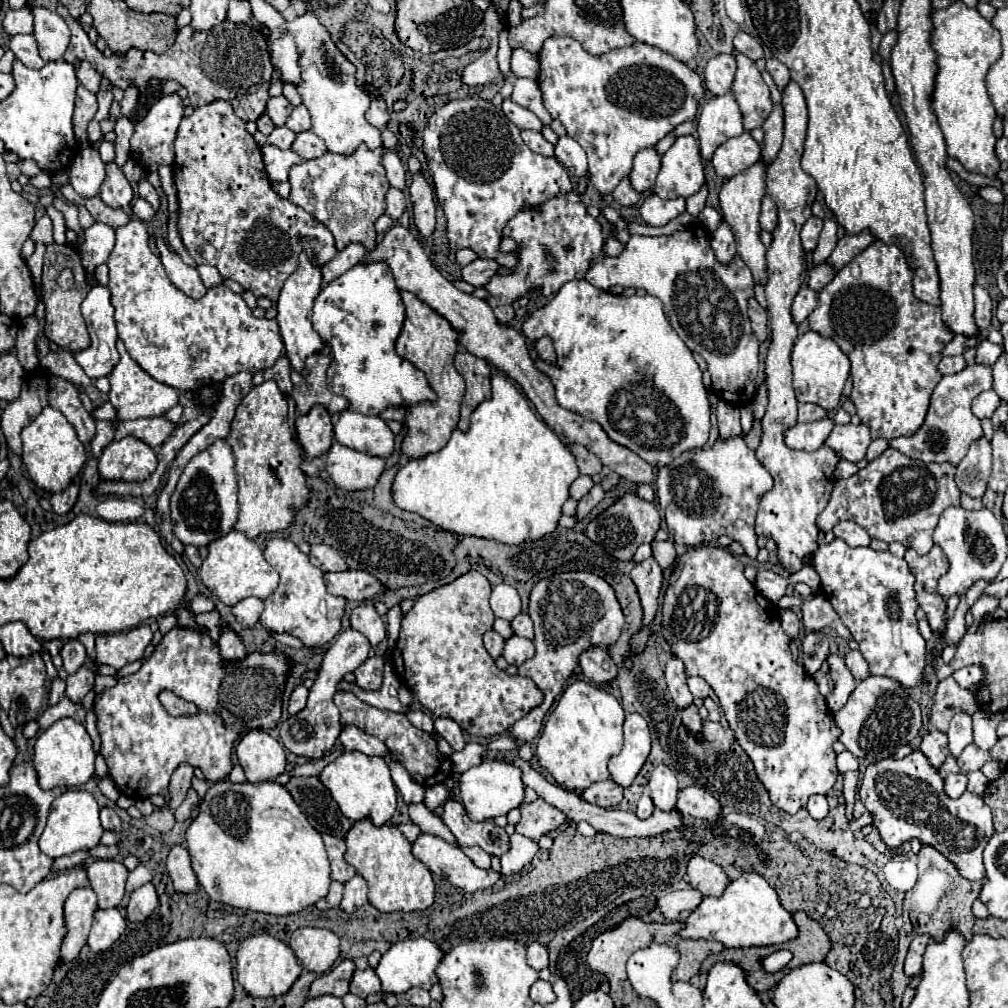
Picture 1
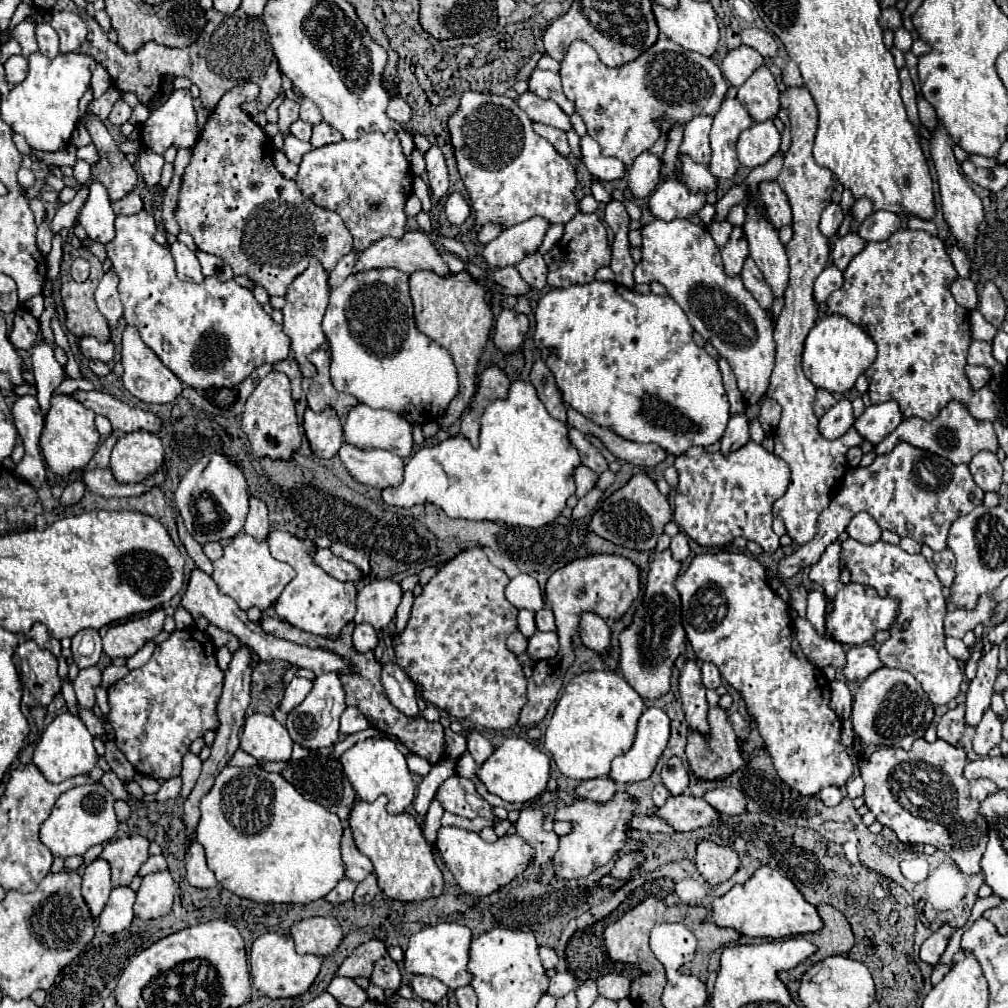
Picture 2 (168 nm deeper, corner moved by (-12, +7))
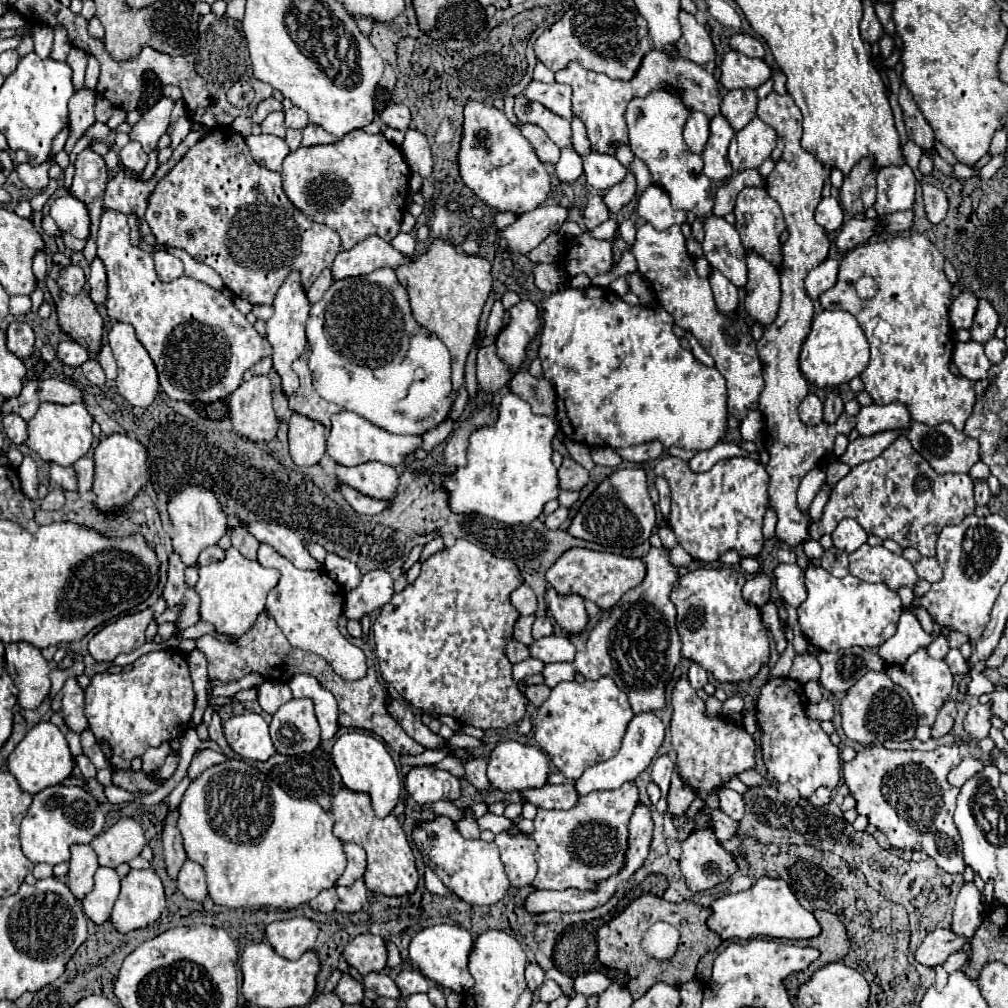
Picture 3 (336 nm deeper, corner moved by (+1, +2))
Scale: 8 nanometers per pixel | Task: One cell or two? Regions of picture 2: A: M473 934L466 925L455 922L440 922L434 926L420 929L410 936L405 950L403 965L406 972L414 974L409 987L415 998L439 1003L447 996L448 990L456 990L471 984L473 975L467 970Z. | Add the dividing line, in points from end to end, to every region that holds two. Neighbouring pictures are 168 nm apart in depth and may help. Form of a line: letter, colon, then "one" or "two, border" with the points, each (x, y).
A: two, border (414, 975), (425, 974), (435, 976), (449, 988)

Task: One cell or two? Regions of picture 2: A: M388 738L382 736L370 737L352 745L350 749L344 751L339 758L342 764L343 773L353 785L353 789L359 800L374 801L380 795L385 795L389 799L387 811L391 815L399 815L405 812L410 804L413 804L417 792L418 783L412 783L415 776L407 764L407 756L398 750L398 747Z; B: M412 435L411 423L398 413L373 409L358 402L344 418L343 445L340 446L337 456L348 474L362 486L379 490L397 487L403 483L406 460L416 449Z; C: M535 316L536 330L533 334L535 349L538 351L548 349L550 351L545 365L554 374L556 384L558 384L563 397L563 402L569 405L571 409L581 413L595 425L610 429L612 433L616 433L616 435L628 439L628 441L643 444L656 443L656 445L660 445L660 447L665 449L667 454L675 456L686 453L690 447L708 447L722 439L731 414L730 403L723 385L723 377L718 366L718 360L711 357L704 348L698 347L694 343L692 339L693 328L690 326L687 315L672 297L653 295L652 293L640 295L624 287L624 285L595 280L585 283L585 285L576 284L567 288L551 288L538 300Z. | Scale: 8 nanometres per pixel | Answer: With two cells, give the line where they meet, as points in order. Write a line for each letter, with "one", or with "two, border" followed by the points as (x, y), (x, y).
A: one
B: two, border (343, 442), (349, 442), (362, 449), (382, 448), (389, 450), (405, 461)
C: one

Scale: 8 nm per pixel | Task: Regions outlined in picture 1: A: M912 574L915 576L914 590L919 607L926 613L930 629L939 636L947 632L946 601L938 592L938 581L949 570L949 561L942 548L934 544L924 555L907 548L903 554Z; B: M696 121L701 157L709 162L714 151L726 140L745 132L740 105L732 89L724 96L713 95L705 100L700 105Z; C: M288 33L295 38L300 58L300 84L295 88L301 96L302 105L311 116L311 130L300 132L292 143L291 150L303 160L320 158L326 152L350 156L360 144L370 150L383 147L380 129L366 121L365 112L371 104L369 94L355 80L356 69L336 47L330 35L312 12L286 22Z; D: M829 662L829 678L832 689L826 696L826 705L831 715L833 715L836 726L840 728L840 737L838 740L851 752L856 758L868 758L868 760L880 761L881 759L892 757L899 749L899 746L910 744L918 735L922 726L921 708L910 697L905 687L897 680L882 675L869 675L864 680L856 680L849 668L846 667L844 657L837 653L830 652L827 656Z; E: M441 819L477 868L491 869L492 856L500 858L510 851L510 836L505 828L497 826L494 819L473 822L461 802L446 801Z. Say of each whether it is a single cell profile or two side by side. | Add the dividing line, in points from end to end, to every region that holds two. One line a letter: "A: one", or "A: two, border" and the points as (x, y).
A: one
B: one
C: two, border (310, 131), (313, 131), (325, 143), (325, 148), (328, 151)
D: two, border (859, 680), (845, 703), (838, 711), (832, 714)
E: two, border (463, 849), (466, 846), (478, 845), (490, 857)

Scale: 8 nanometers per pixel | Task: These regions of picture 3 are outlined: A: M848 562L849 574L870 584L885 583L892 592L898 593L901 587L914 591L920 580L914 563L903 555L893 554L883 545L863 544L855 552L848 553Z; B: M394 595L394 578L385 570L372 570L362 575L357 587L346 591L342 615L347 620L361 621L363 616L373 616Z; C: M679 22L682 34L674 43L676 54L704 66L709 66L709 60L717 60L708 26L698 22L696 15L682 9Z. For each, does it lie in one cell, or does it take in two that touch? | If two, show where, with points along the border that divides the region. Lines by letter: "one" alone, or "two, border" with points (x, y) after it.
A: one
B: one
C: one

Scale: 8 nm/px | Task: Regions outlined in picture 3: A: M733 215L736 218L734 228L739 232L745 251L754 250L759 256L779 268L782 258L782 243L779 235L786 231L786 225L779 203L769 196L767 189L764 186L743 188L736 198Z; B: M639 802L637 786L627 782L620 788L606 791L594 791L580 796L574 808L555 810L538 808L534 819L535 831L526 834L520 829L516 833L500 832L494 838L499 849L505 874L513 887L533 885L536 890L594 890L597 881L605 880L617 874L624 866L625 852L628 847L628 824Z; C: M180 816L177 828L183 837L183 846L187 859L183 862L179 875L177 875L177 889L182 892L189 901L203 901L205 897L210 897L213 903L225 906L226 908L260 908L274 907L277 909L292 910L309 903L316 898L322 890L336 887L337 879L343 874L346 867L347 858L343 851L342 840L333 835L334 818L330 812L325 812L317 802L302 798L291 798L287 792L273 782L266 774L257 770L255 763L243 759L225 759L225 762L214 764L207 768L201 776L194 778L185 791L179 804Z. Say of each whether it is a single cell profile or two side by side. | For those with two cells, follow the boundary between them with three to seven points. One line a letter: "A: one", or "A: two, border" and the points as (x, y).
A: one
B: two, border (530, 834), (530, 837), (537, 846), (534, 852), (537, 868), (532, 884)
C: two, border (187, 859), (195, 861), (204, 871), (205, 887), (208, 896)

